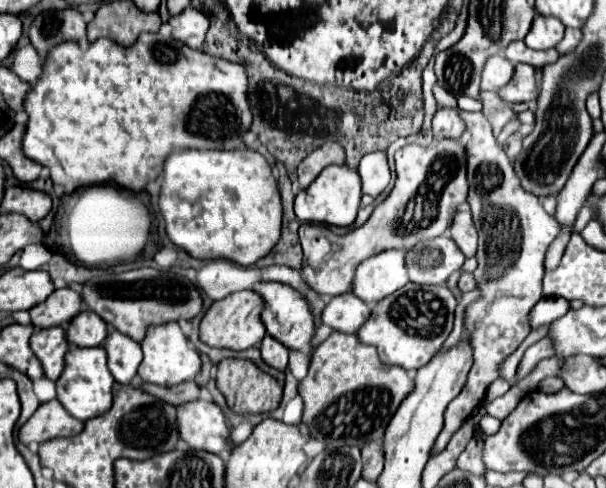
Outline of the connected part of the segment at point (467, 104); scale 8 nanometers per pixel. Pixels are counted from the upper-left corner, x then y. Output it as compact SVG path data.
M464 94L457 97L458 107L463 111L480 111L482 109L482 104L480 101L470 98Z

